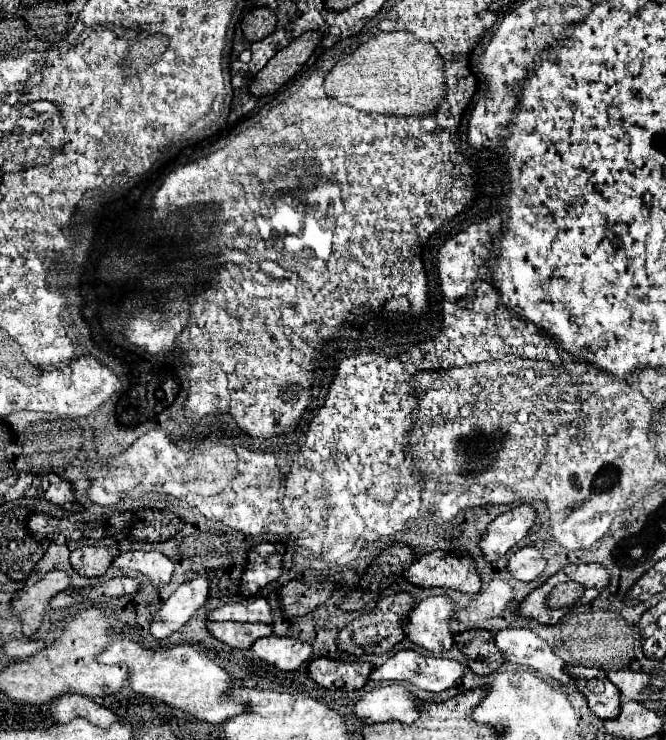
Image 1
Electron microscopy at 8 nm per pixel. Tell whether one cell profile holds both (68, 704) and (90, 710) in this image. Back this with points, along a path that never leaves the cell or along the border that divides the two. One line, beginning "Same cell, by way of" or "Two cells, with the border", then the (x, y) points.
Same cell, by way of (71, 703)

